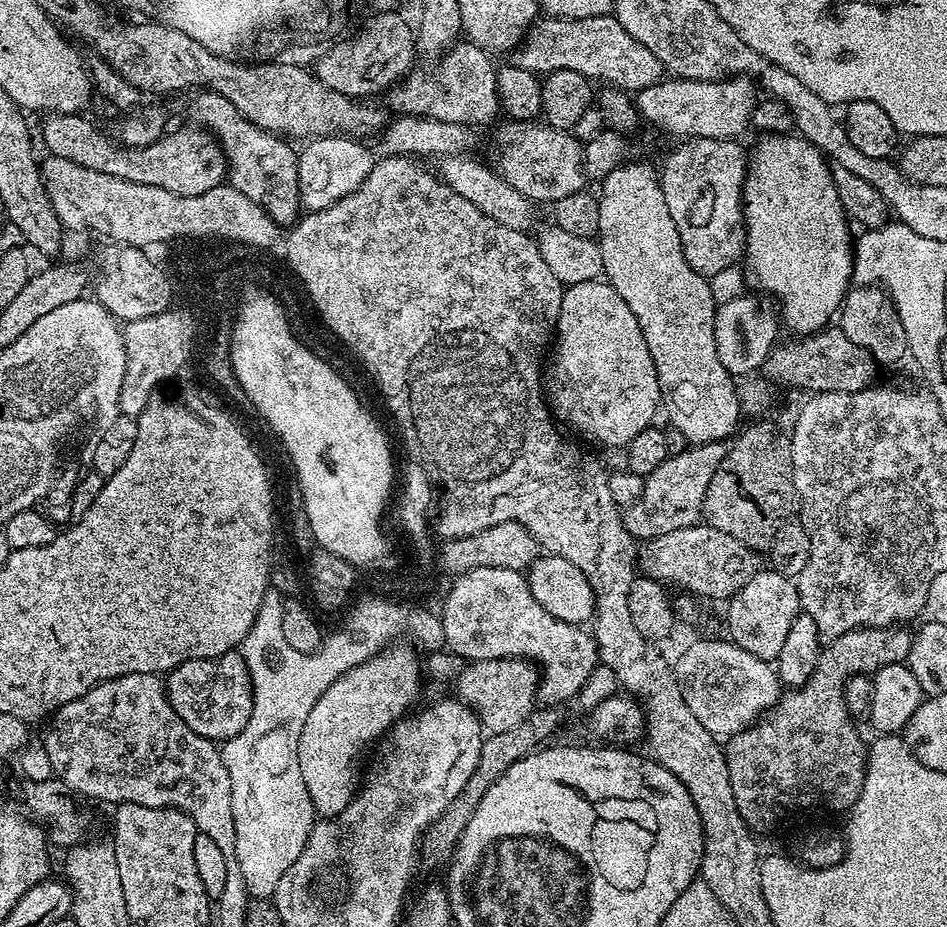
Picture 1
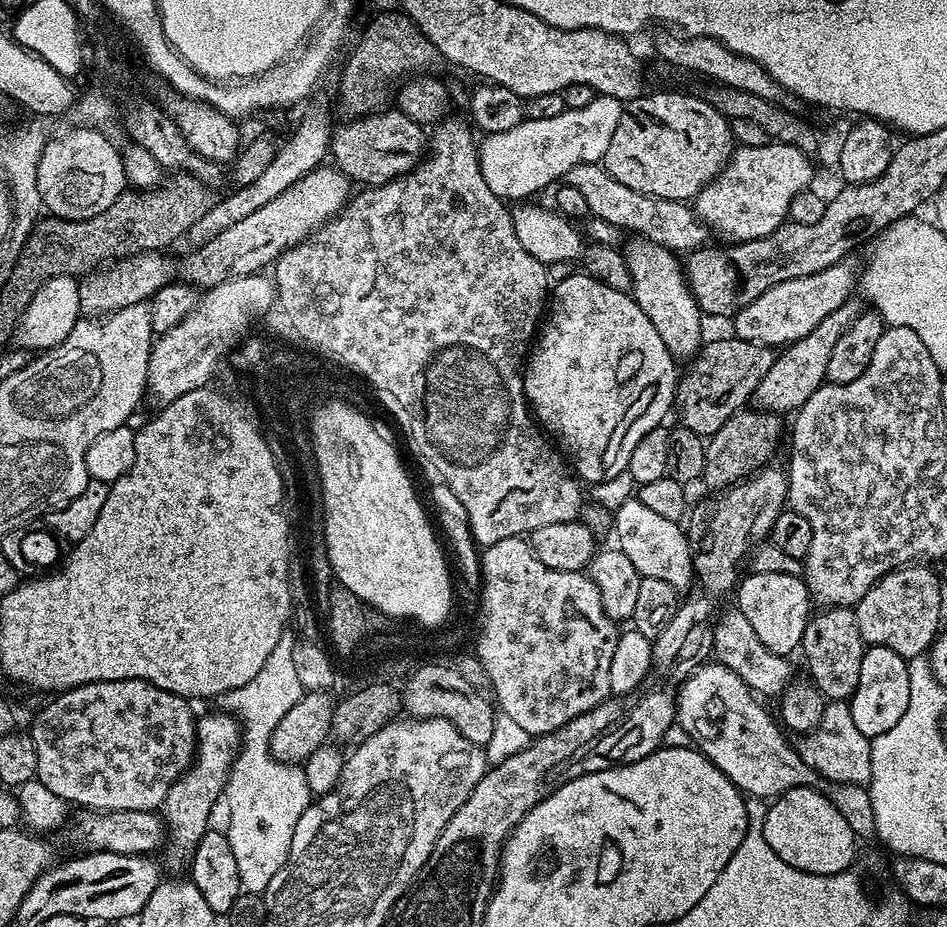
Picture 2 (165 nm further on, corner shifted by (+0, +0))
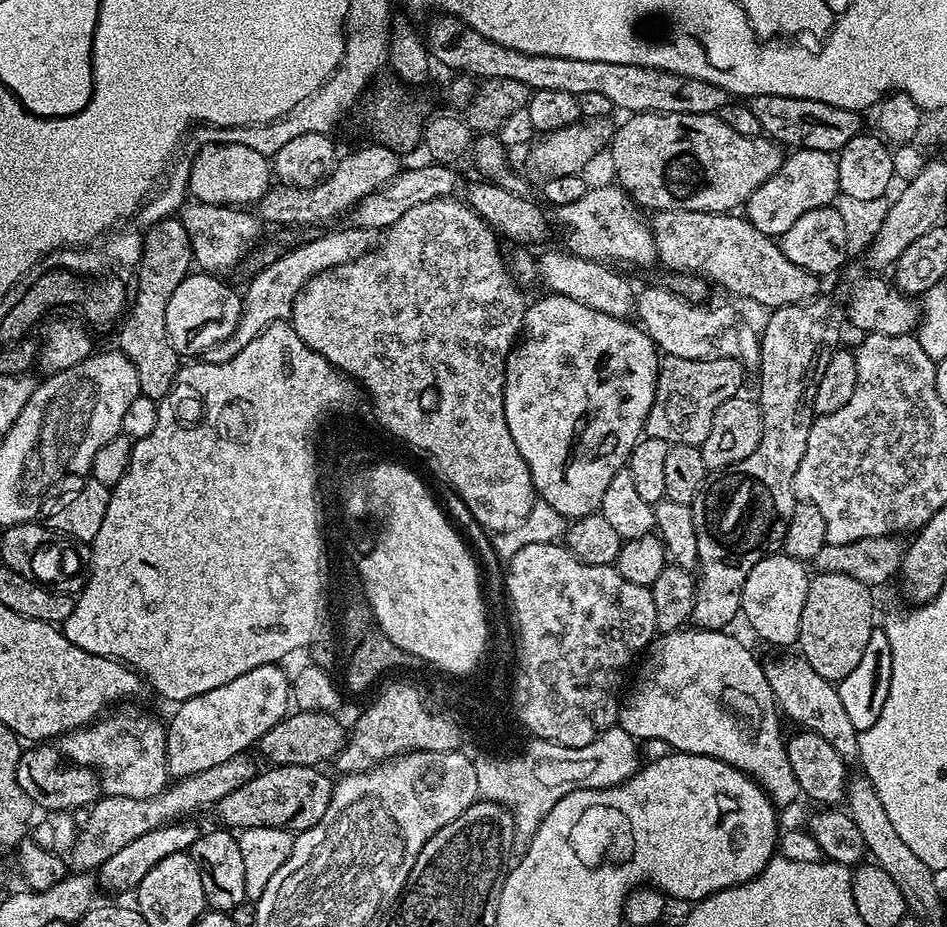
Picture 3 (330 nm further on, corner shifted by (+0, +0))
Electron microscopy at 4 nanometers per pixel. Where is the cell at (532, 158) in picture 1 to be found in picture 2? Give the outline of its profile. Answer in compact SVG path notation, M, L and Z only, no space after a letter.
M603 163L574 166L566 175L566 183L586 198L586 206L595 219L610 222L625 233L632 232L628 234L637 234L658 246L666 246L671 252L687 254L701 247L707 241L704 239L710 236L709 229L685 201L638 194L638 190L622 186L622 182L611 176Z

